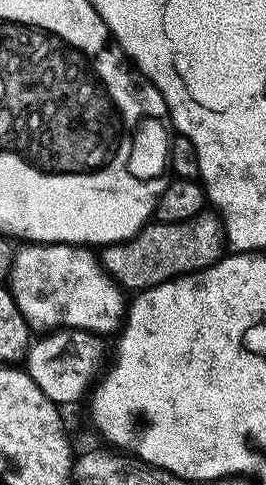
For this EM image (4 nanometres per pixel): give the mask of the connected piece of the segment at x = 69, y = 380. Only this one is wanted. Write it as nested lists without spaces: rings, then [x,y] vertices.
[[[59,327],[53,331],[43,332],[31,340],[30,348],[26,350],[26,374],[55,405],[67,407],[66,405],[72,404],[85,393],[90,379],[97,373],[98,363],[102,359],[102,341],[101,336],[86,329]]]

